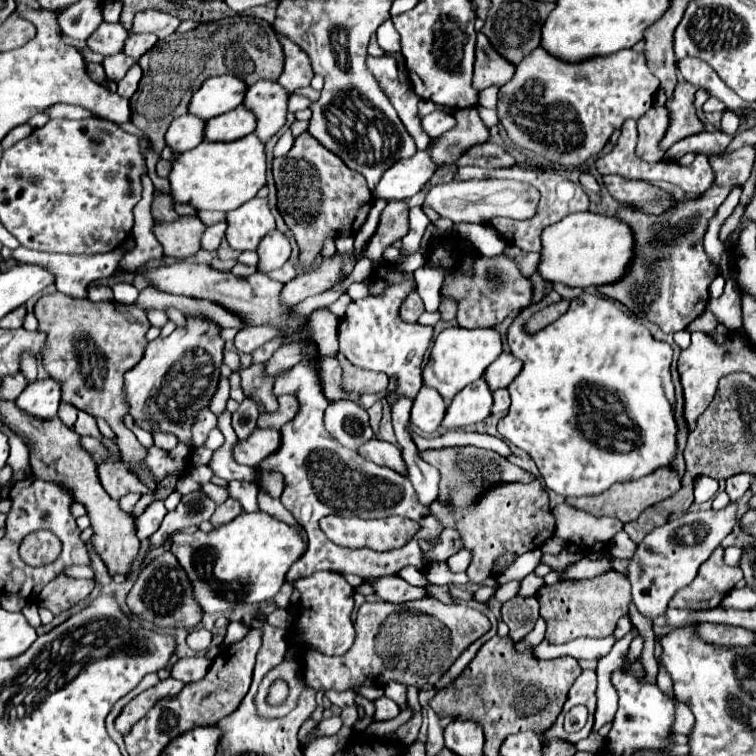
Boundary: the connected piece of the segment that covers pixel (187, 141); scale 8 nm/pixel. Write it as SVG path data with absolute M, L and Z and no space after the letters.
M188 112L170 124L166 132L166 144L178 152L192 150L204 140L204 128L206 128L206 120Z

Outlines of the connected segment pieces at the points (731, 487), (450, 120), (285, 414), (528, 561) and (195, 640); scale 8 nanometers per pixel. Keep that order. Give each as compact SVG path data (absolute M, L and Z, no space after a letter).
M738 474L726 480L726 494L730 496L730 500L738 500L750 488L750 480L752 476L746 476L746 474Z
M432 112L428 116L422 118L422 126L426 128L426 132L434 138L442 136L444 132L448 132L450 128L456 126L456 118L452 114L446 114L446 112Z
M278 396L278 410L276 412L270 412L270 416L266 416L266 420L262 420L262 416L258 418L258 426L260 428L266 428L266 424L274 424L274 428L282 428L286 422L294 420L294 416L298 414L300 410L300 402L296 396Z
M539 548L531 550L517 558L513 565L508 569L493 574L500 585L511 580L522 580L540 564L542 551Z
M196 628L190 632L186 642L194 651L206 651L210 647L211 632L205 628Z

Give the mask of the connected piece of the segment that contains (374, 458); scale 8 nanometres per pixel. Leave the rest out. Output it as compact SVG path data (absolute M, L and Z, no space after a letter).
M372 438L358 448L358 454L370 462L376 462L376 464L382 464L382 466L394 468L396 472L406 474L404 460L402 460L402 454L398 452L396 444L388 444L388 442L382 442L378 438Z

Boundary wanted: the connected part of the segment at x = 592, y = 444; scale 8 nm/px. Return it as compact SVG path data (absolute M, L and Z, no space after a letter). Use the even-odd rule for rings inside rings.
M550 290L540 302L524 308L516 318L514 322L510 324L508 328L508 344L510 344L510 350L516 358L520 358L524 362L524 368L522 372L518 374L518 378L508 386L510 390L510 396L512 396L512 404L510 404L510 410L508 414L498 422L498 432L514 446L526 450L532 460L536 462L542 478L544 478L544 484L546 488L554 490L556 494L560 496L590 496L590 494L598 494L598 492L604 492L606 488L610 488L614 482L630 482L630 480L638 480L650 472L654 472L656 468L660 466L670 466L674 454L676 454L676 422L674 422L674 384L672 384L672 376L670 376L670 362L672 362L672 346L668 346L666 342L658 342L652 338L652 334L648 332L648 328L644 324L640 324L638 320L626 316L616 304L612 304L608 298L604 296L596 296L596 294L590 294L590 292L584 292L580 294L578 298L572 298L570 300L570 308L564 316L560 316L556 322L552 322L550 326L546 326L544 330L540 330L538 334L530 336L524 332L524 324L526 320L542 310L544 306L550 306L554 302L560 302L560 294ZM580 414L584 414L584 434L580 430Z

